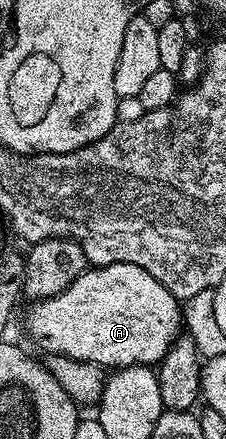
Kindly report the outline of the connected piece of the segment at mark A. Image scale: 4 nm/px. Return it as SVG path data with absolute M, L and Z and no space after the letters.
M135 263L90 267L83 275L76 277L62 293L45 301L38 301L32 308L25 321L25 329L45 355L90 361L102 367L113 365L114 370L135 365L156 366L163 355L167 355L183 329L181 305L177 297L171 295L171 291L167 291L167 287L159 283L159 279L147 275L143 267L135 267Z

